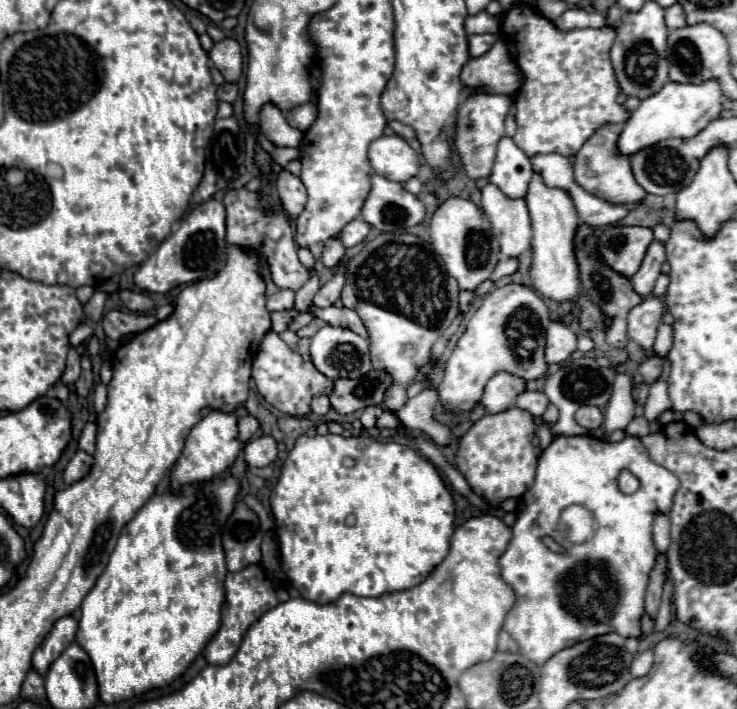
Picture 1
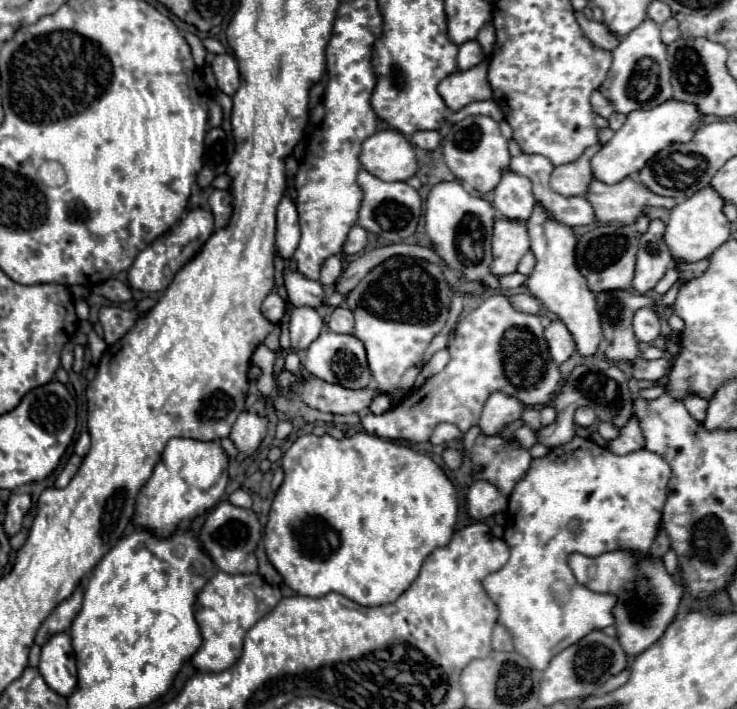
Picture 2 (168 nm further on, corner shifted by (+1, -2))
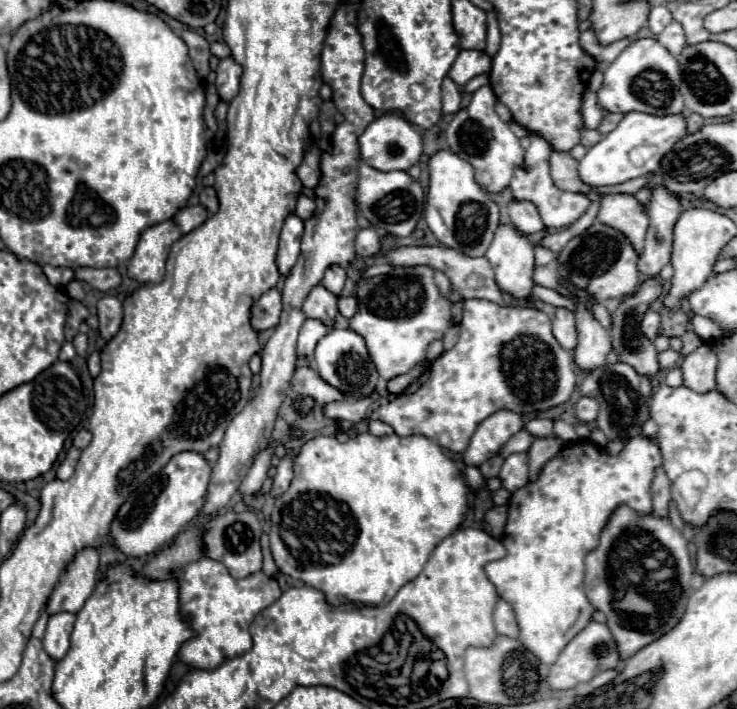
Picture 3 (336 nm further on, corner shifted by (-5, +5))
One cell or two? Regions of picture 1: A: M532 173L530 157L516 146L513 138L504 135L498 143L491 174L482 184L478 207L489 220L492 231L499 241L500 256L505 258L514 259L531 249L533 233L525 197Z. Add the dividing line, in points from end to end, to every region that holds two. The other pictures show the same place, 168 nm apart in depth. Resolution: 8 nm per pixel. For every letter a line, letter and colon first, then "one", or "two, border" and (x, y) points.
A: two, border (486, 182), (493, 183), (509, 197), (524, 198)

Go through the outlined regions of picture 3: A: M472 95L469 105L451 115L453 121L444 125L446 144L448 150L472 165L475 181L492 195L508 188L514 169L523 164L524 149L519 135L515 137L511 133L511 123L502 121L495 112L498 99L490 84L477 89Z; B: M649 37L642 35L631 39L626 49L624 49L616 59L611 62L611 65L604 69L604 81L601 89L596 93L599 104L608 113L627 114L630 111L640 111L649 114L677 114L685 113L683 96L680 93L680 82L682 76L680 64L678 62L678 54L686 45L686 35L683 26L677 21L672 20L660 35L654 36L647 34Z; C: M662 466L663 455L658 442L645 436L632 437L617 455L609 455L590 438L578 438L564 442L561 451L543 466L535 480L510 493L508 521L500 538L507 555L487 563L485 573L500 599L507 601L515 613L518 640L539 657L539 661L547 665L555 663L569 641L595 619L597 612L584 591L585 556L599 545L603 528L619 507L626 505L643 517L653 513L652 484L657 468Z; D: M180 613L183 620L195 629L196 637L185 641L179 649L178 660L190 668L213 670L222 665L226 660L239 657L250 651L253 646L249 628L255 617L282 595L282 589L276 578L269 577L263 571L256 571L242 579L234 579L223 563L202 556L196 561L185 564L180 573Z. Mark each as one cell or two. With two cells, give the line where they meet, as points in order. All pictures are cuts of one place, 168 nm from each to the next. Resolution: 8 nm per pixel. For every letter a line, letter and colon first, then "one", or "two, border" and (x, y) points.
A: one
B: two, border (656, 36), (665, 47), (676, 57)
C: one
D: one

